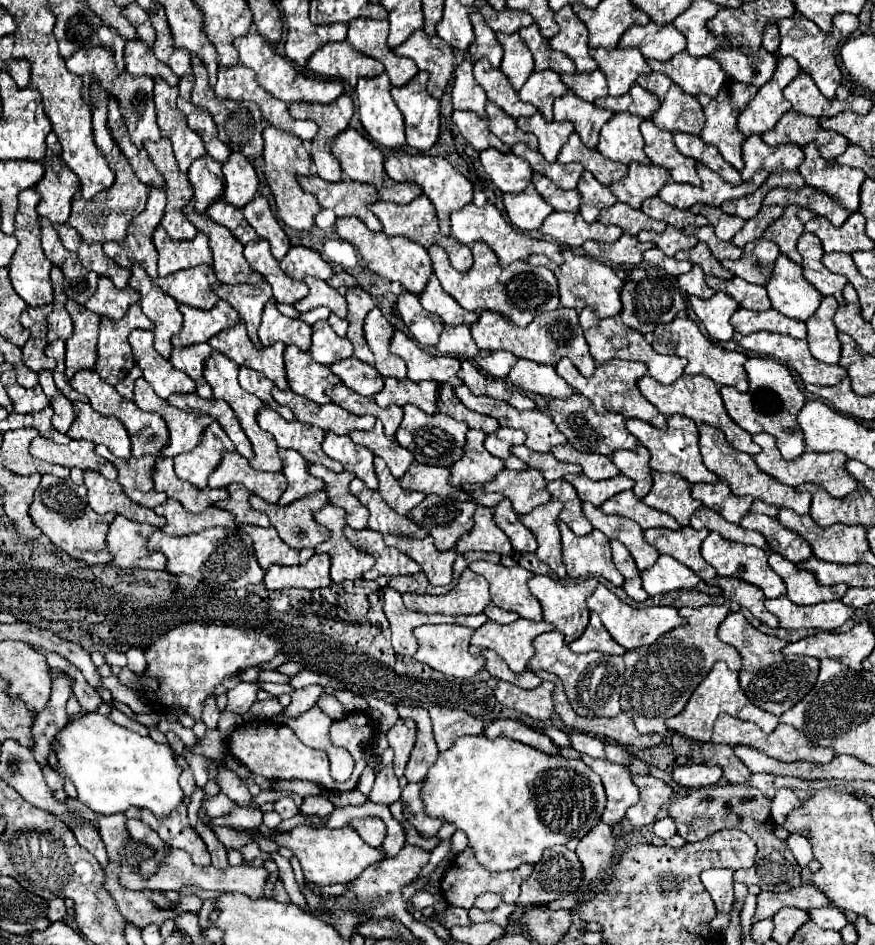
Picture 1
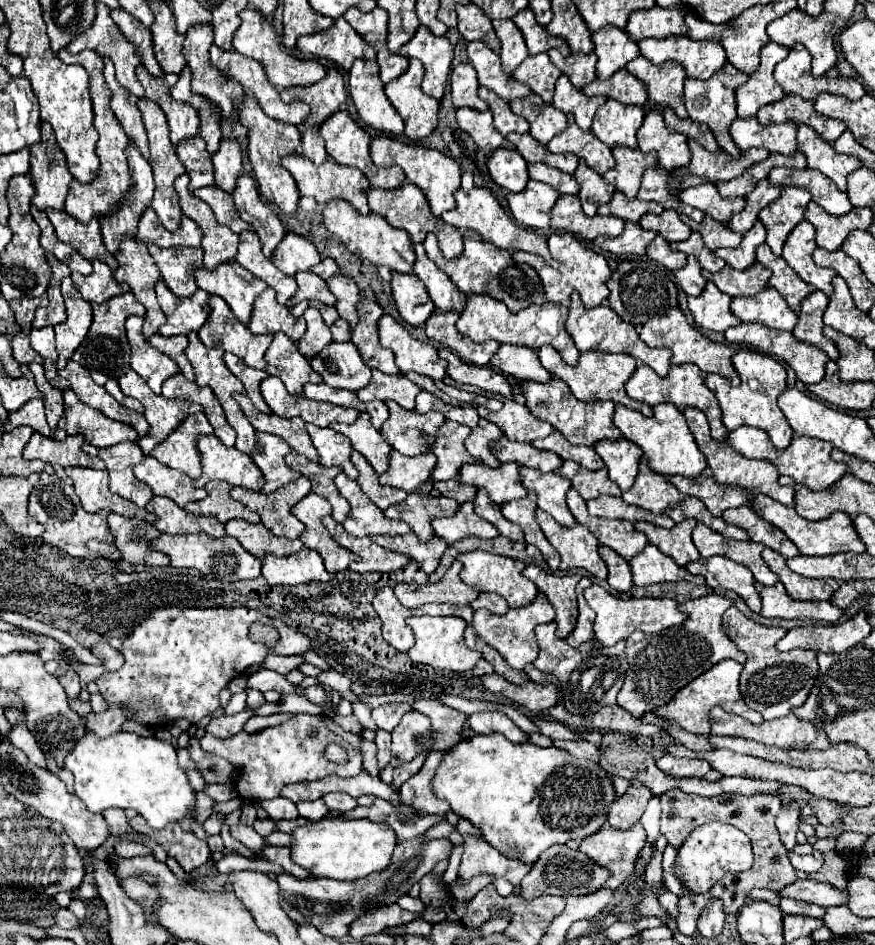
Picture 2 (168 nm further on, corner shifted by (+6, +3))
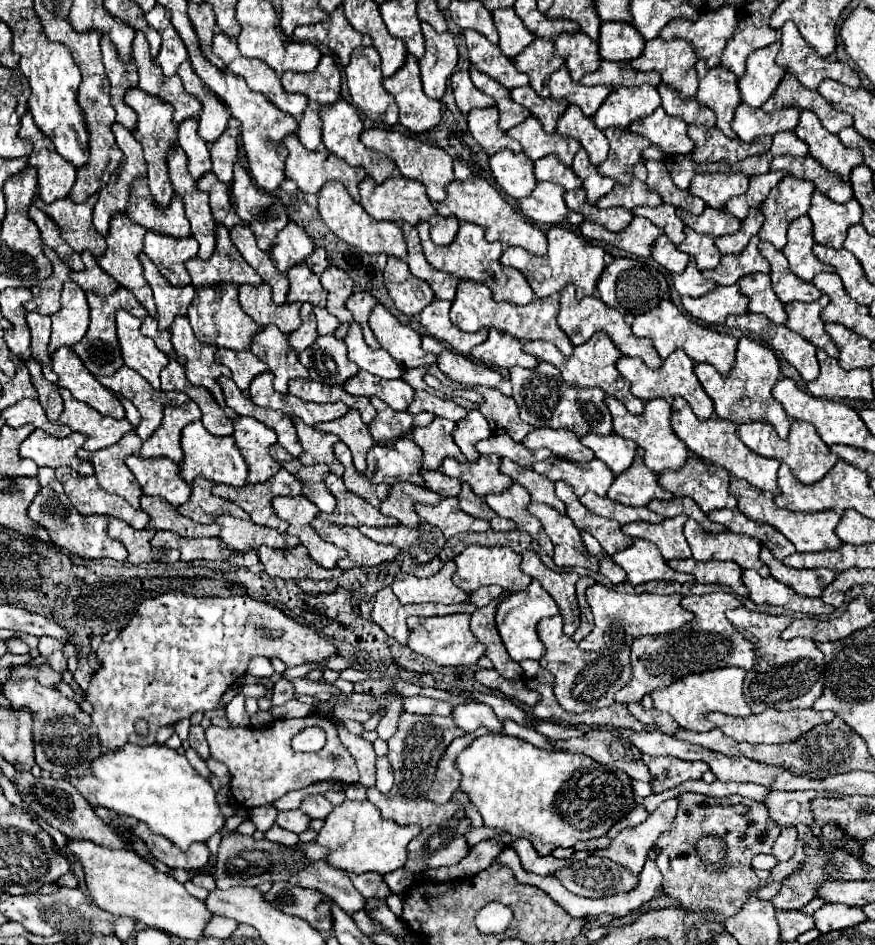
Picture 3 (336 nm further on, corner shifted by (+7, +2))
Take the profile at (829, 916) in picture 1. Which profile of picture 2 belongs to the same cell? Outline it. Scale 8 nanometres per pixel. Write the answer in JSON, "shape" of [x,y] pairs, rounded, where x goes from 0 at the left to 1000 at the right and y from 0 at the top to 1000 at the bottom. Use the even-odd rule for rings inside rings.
{"shape":[[[893,951],[893,953],[890,953],[890,962],[893,962],[897,968],[919,968],[939,971],[943,967],[943,961],[920,953],[909,953],[909,951]]]}

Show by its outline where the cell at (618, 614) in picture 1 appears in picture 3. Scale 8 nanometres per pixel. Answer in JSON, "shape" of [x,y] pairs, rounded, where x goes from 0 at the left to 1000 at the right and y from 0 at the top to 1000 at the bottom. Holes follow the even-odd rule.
{"shape":[[[679,618],[670,624],[672,639],[679,650],[679,667],[663,677],[665,688],[713,688],[720,686],[722,679],[729,673],[741,673],[741,671],[761,671],[768,667],[779,665],[784,658],[793,654],[791,648],[782,646],[777,641],[779,631],[768,629],[768,631],[754,631],[754,629],[711,629],[702,626],[688,618]]]}

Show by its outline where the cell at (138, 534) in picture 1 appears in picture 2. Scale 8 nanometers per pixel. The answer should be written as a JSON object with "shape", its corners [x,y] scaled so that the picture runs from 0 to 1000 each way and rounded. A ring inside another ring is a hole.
{"shape":[[[125,543],[122,556],[134,581],[138,583],[138,592],[151,598],[163,597],[166,587],[170,585],[170,572],[184,566],[170,551],[147,549],[134,543]]]}

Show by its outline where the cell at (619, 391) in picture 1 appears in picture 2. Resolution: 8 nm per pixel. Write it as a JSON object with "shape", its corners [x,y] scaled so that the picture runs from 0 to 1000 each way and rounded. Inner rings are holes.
{"shape":[[[618,367],[616,369],[616,380],[621,384],[621,388],[632,395],[634,399],[643,401],[653,416],[664,422],[666,426],[680,426],[680,424],[701,424],[703,429],[714,429],[723,435],[730,435],[733,439],[737,441],[744,441],[746,439],[746,431],[742,431],[739,426],[728,426],[726,422],[721,422],[717,416],[714,416],[714,403],[721,399],[721,395],[726,393],[728,388],[728,382],[719,376],[712,376],[712,374],[689,374],[689,371],[675,371],[675,374],[664,374],[662,378],[662,386],[659,388],[653,388],[648,386],[641,376],[632,369],[632,367]]]}

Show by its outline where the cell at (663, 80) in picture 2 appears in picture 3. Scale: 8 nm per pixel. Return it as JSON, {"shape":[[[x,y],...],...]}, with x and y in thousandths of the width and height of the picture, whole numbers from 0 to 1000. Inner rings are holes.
{"shape":[[[747,40],[738,44],[736,55],[722,63],[720,70],[731,76],[752,74],[761,89],[773,93],[782,104],[791,104],[798,97],[795,63],[795,53],[786,42]]]}

